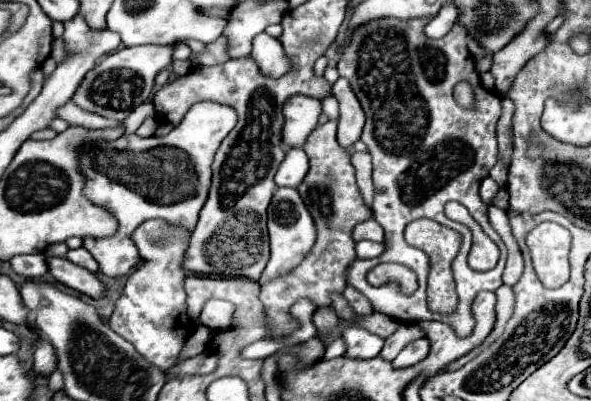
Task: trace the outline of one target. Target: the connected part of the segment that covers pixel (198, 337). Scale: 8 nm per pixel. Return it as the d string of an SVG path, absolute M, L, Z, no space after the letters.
M205 327L195 329L195 333L187 339L187 345L185 345L185 349L183 349L183 357L195 357L195 355L199 355L201 351L205 351L205 349L209 347L211 337L213 337L211 331L207 333Z

